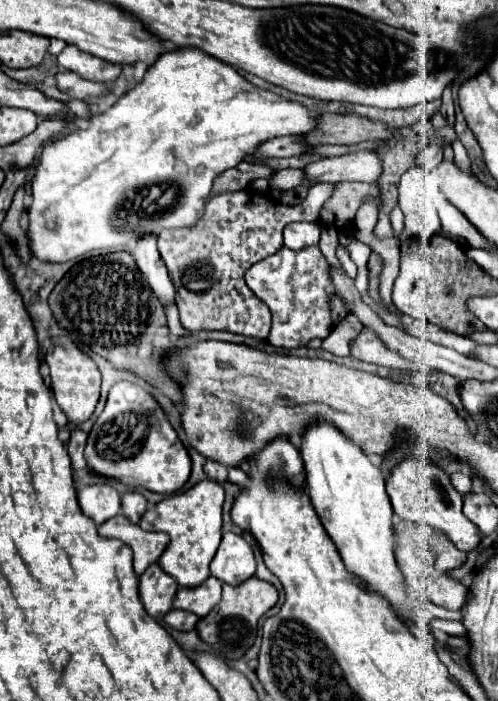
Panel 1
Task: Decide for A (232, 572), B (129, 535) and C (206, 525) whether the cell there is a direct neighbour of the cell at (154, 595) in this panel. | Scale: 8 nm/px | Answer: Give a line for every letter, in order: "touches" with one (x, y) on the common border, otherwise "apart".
A: apart
B: touches (147, 567)
C: touches (168, 574)

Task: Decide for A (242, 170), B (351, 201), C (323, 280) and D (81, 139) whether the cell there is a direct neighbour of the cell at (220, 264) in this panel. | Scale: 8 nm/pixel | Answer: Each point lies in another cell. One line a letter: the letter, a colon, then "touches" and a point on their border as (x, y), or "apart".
A: touches (228, 191)
B: touches (326, 200)
C: touches (254, 291)
D: touches (187, 226)

